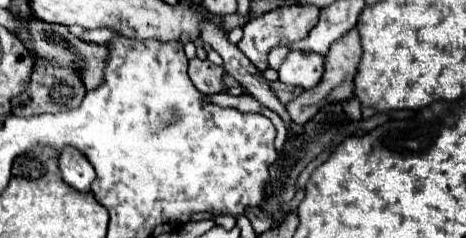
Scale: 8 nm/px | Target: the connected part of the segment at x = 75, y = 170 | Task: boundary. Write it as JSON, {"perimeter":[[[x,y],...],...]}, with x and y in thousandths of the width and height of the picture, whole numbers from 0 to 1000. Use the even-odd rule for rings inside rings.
{"perimeter":[[[142,613],[133,630],[129,714],[133,714],[133,756],[172,807],[189,807],[197,756],[206,748],[206,723],[189,681],[189,664],[155,613]]]}

